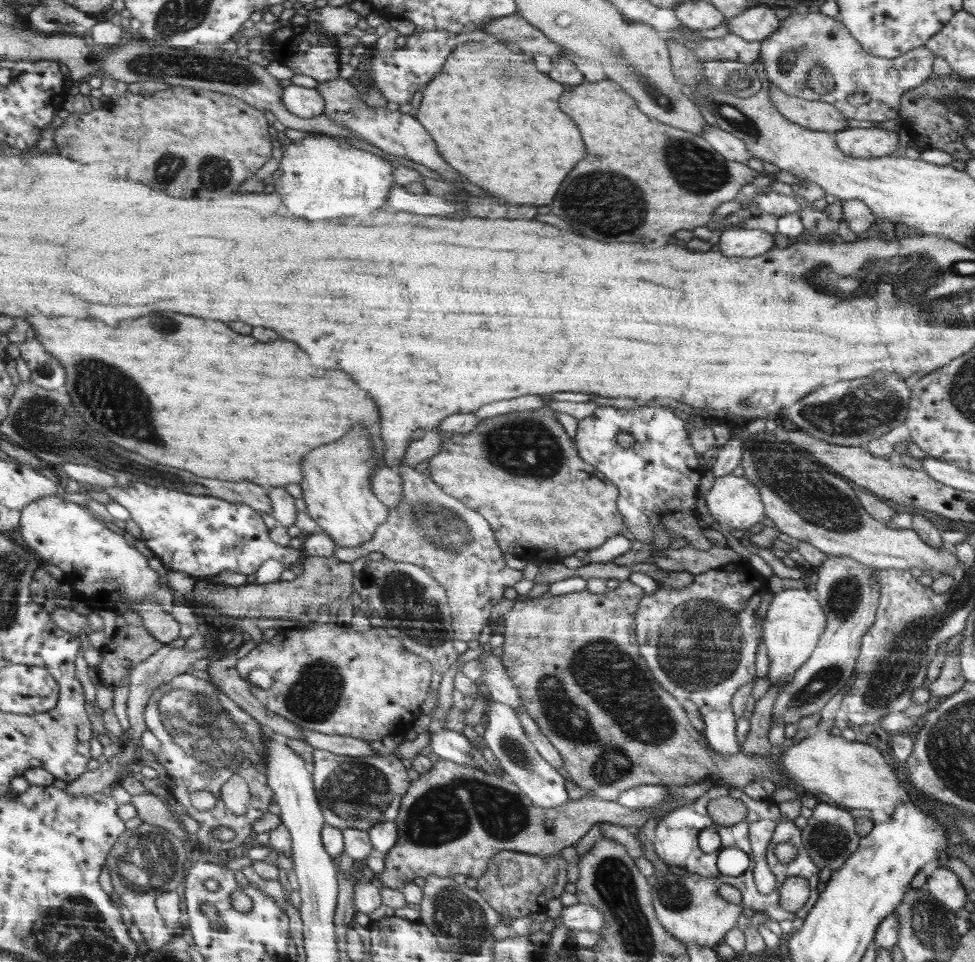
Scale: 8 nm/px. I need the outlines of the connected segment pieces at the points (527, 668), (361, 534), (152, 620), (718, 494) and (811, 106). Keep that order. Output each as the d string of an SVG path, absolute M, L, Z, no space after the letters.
M626 580L615 589L607 589L604 593L593 594L588 590L580 592L572 592L570 594L562 594L560 596L550 596L545 589L537 590L526 600L516 600L512 609L504 615L504 644L502 646L502 665L506 668L507 676L512 680L513 686L519 692L521 704L527 711L527 714L539 725L539 730L548 738L548 741L556 748L564 761L564 770L570 774L570 780L586 792L592 792L596 797L604 800L615 801L628 789L639 787L643 784L657 784L671 786L674 784L694 784L700 778L708 776L708 774L718 774L717 781L730 786L730 788L744 788L747 784L754 782L754 779L768 779L776 786L784 786L786 788L796 788L796 784L788 782L778 766L777 758L774 756L760 759L759 757L748 757L742 752L734 757L722 757L714 752L714 766L712 766L712 750L706 748L704 740L700 734L696 734L696 730L688 724L686 712L681 706L681 701L666 692L658 682L654 680L654 676L648 670L647 661L640 654L639 638L636 636L636 620L635 615L638 614L639 603L642 602L645 593L642 587Z
M362 423L356 424L344 440L324 444L324 448L316 448L304 460L304 476L299 485L306 511L338 547L356 547L375 538L376 530L390 514L387 505L372 492L372 476L386 464L384 458L376 457L376 449L368 438L371 434L366 433Z
M136 604L137 612L143 617L146 628L164 644L170 645L176 638L181 638L182 628L180 621L173 613L166 612L160 604Z
M743 476L716 477L705 500L709 521L718 522L727 529L748 532L750 526L758 525L767 515L759 489Z
M770 82L770 96L772 104L779 109L788 120L804 128L816 129L829 133L847 130L848 118L833 104L820 100L804 100L798 96L784 94L778 86Z

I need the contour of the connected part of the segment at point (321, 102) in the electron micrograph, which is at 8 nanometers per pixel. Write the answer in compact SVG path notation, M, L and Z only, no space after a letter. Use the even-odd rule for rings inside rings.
M289 85L283 91L284 107L300 117L314 117L326 111L326 100L316 88Z

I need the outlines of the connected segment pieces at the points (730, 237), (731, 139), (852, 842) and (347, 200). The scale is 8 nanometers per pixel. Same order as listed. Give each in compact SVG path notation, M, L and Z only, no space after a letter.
M724 230L720 236L720 252L724 256L754 259L772 248L772 234L764 230Z
M710 126L706 132L702 132L702 136L711 144L712 148L716 149L716 152L727 157L728 160L732 160L732 162L747 164L748 160L753 157L743 140L726 132L720 126Z
M819 801L812 810L812 816L806 822L806 828L802 828L802 844L808 856L812 858L818 868L830 868L838 870L848 860L860 842L860 836L856 833L855 818L850 810L846 810L837 804L826 804Z
M327 135L321 136L308 136L298 140L292 140L291 143L283 147L283 155L280 162L280 170L282 170L282 175L274 180L271 180L274 186L276 186L276 194L280 196L280 200L284 200L284 206L292 212L292 216L302 216L302 218L306 218L306 220L324 220L324 218L340 218L340 216L364 216L364 214L370 214L370 212L374 212L374 210L378 210L378 208L382 208L384 204L386 204L386 200L388 200L388 194L391 194L391 189L396 184L396 180L392 177L392 168L393 165L390 164L390 161L386 161L382 157L378 155L374 155L373 153L355 148L352 144L348 144L348 142L344 141L344 138L341 140L337 140L331 138Z

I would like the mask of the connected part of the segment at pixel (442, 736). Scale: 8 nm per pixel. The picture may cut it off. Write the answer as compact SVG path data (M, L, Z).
M444 728L439 732L429 732L429 748L440 759L490 770L482 752L475 749L464 734L454 730Z

